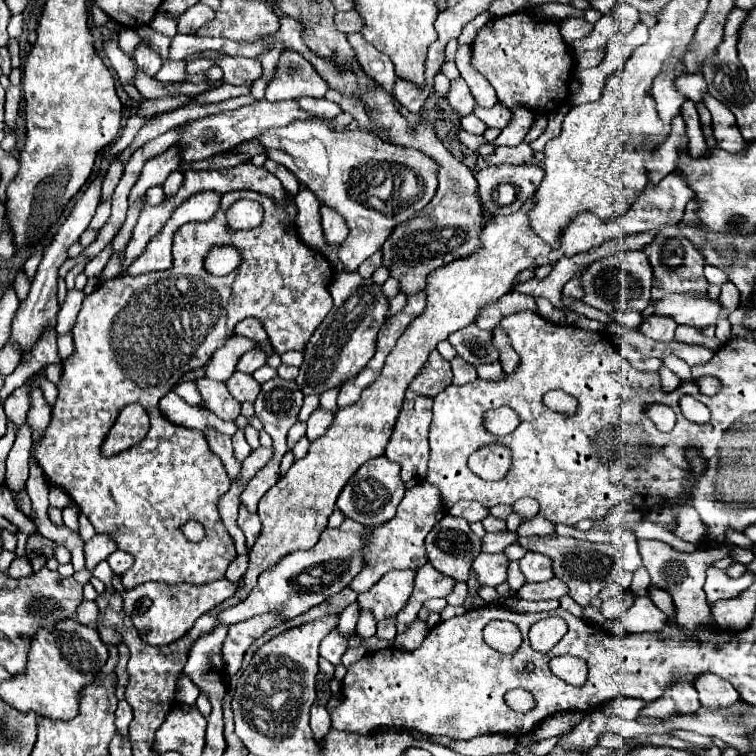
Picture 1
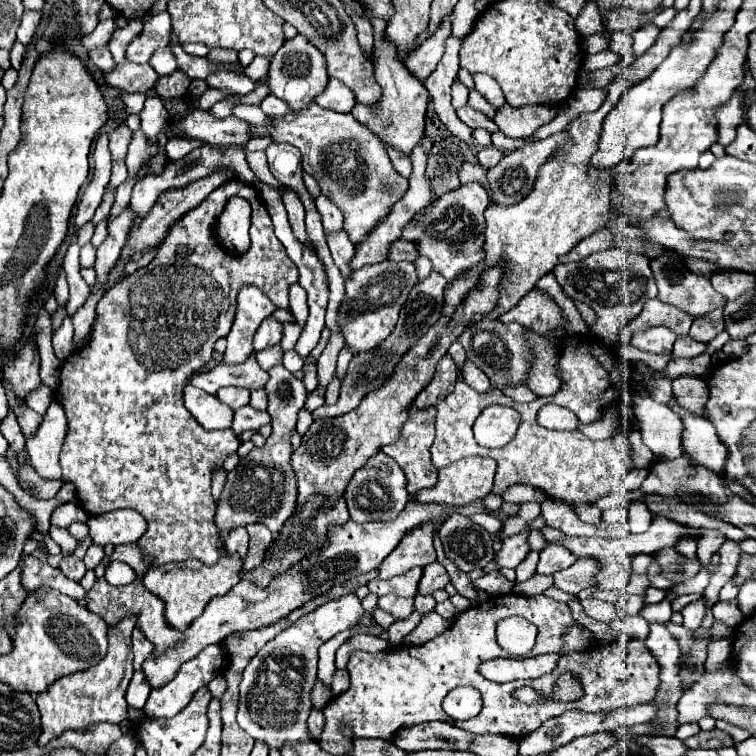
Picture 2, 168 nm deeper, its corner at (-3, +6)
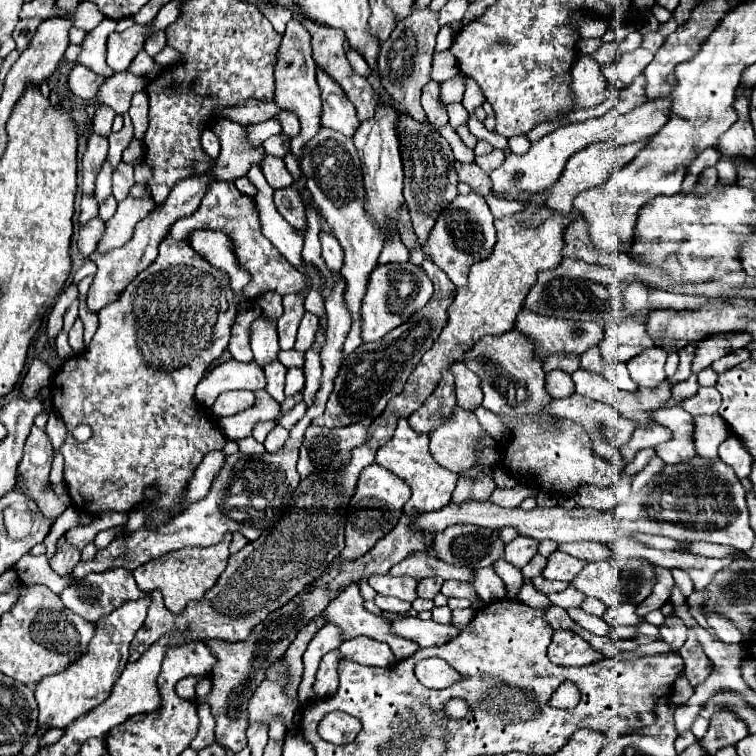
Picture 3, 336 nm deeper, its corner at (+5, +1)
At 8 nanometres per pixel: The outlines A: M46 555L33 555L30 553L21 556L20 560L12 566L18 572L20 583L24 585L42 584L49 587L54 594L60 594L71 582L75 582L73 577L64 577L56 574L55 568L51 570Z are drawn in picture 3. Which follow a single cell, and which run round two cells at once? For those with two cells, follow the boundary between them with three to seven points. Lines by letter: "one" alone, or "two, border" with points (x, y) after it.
A: one

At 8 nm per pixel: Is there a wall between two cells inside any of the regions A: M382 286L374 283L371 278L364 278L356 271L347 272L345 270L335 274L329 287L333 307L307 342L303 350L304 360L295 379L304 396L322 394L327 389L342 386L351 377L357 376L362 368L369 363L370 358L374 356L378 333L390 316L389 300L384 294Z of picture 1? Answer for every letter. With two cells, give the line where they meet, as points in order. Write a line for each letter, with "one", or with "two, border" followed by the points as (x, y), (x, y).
A: one

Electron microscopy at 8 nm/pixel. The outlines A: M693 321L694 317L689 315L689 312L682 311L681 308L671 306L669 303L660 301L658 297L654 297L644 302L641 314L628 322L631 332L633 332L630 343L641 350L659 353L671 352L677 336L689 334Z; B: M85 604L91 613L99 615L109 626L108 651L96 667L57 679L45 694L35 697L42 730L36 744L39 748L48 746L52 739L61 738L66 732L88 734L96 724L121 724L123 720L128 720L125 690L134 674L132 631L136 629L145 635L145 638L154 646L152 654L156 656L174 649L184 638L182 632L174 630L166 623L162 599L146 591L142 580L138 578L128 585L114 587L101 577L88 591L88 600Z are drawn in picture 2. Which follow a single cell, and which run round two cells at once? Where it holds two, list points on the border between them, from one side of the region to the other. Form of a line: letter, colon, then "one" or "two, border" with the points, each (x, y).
A: two, border (633, 333), (637, 329), (642, 329), (646, 326), (661, 324), (668, 326), (677, 335)
B: two, border (109, 626), (122, 618), (132, 616), (135, 619), (135, 628)

